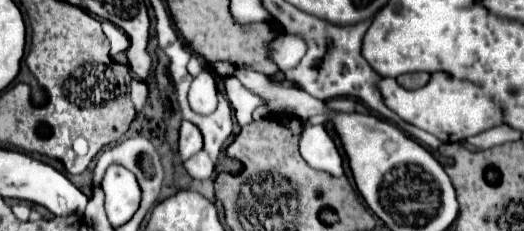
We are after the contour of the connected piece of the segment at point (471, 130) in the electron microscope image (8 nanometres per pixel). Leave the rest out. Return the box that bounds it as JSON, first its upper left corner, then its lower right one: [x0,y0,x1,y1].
[376,72,502,142]

